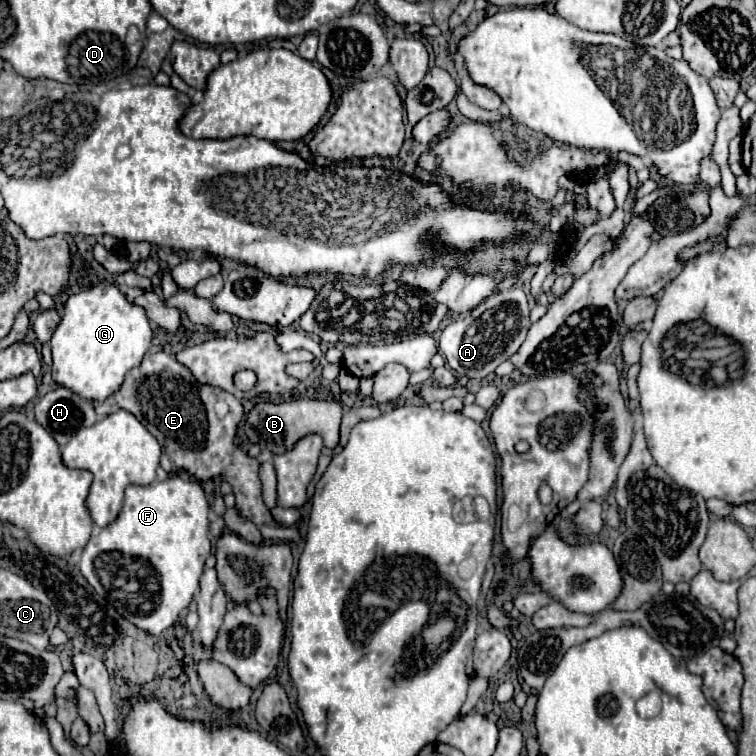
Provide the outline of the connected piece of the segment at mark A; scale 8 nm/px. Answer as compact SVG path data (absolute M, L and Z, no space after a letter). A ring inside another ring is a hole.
M521 288L501 290L487 300L483 300L477 308L467 312L463 318L451 322L439 338L439 352L445 362L459 374L475 380L487 378L495 368L509 360L525 342L525 336L531 328L529 320L529 302L527 294Z

